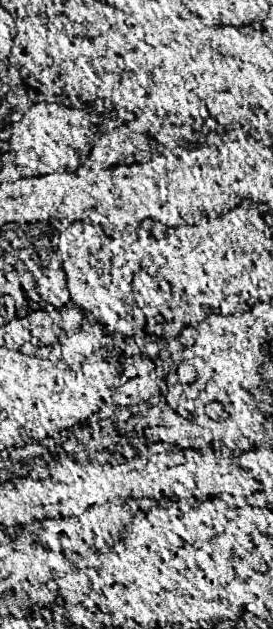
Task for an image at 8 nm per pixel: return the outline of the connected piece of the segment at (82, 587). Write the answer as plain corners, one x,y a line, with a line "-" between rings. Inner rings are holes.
73,571
59,583
59,595
71,607
79,605
91,589
91,577
85,571

